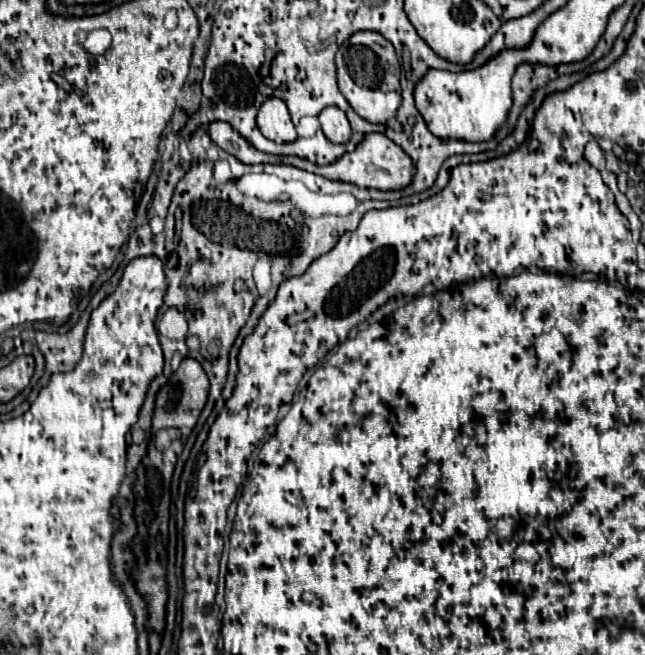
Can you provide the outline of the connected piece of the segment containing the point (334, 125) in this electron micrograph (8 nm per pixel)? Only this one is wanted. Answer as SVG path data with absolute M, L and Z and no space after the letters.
M326 107L318 115L324 135L332 143L348 143L350 141L350 123L346 119L346 113L338 107Z

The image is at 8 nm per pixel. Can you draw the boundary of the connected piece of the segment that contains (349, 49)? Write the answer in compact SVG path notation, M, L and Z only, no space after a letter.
M358 31L346 39L336 53L338 87L352 109L368 123L386 123L392 119L402 103L400 63L390 41L376 31Z

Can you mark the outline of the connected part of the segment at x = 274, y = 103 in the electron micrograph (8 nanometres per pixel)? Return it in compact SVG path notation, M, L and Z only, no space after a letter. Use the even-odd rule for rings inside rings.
M270 97L262 103L262 107L258 111L258 127L264 137L268 137L276 143L290 143L298 137L294 123L290 119L288 107L278 97Z

